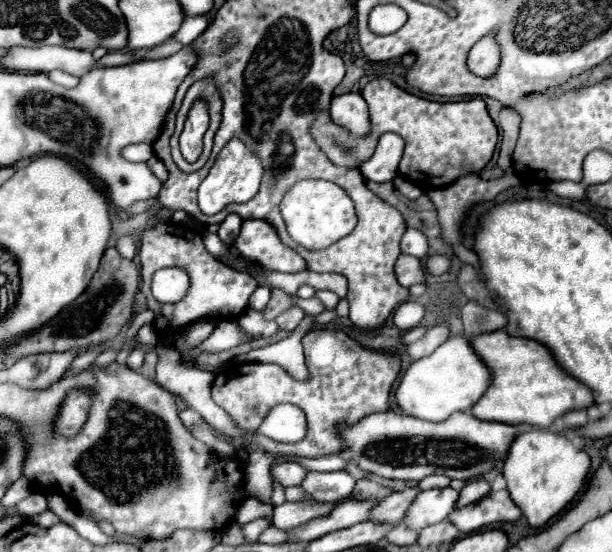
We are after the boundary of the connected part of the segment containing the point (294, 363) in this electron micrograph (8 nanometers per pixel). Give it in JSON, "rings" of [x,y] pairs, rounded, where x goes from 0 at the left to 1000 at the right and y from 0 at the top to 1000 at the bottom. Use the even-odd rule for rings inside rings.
{"rings":[[[500,574],[493,582],[493,589],[474,611],[467,611],[454,621],[444,621],[438,629],[399,639],[389,650],[392,654],[422,654],[422,658],[454,658],[454,661],[464,661],[464,668],[474,679],[480,679],[487,687],[497,687],[500,683],[500,661],[497,661],[490,614],[507,596],[507,589],[510,589],[510,574]]]}

